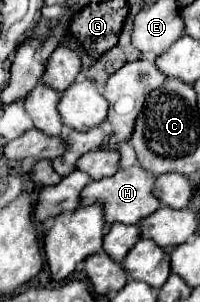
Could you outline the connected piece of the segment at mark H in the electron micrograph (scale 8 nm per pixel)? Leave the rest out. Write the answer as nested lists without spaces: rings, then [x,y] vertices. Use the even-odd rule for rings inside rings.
[[[135,164],[127,170],[117,170],[111,178],[103,178],[103,180],[87,184],[83,188],[83,194],[81,194],[81,204],[83,206],[101,204],[107,224],[113,224],[113,222],[137,224],[139,220],[147,218],[149,214],[153,214],[161,206],[161,202],[151,194],[153,192],[153,182],[155,182],[155,176],[151,176],[145,168]]]

